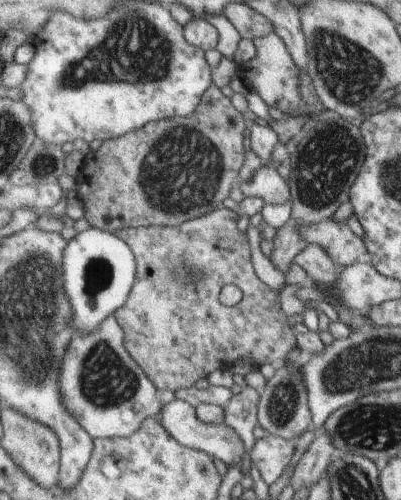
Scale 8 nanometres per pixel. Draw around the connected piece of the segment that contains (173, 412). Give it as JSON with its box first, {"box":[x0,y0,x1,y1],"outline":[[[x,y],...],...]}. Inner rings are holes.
{"box":[161,400,244,471],"outline":[[[174,400],[165,405],[161,413],[161,420],[168,432],[175,437],[181,444],[188,447],[195,447],[196,450],[208,452],[214,458],[220,459],[224,464],[226,471],[230,467],[240,469],[240,460],[244,453],[244,447],[239,435],[226,424],[220,423],[202,423],[194,415],[194,408],[186,400]]]}

